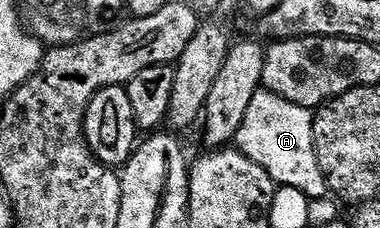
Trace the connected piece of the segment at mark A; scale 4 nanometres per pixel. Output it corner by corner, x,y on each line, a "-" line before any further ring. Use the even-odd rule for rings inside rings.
257,92
249,102
249,108
245,112
245,118
236,132
234,139
235,149
246,155
254,164
264,169
269,179
273,178
276,186
289,186
298,188
310,200
316,200
323,194
329,193
328,181
322,176
322,168
318,156
314,152
314,140
312,139
312,120
314,114
309,107
300,106
297,102
287,102
279,94
271,92

